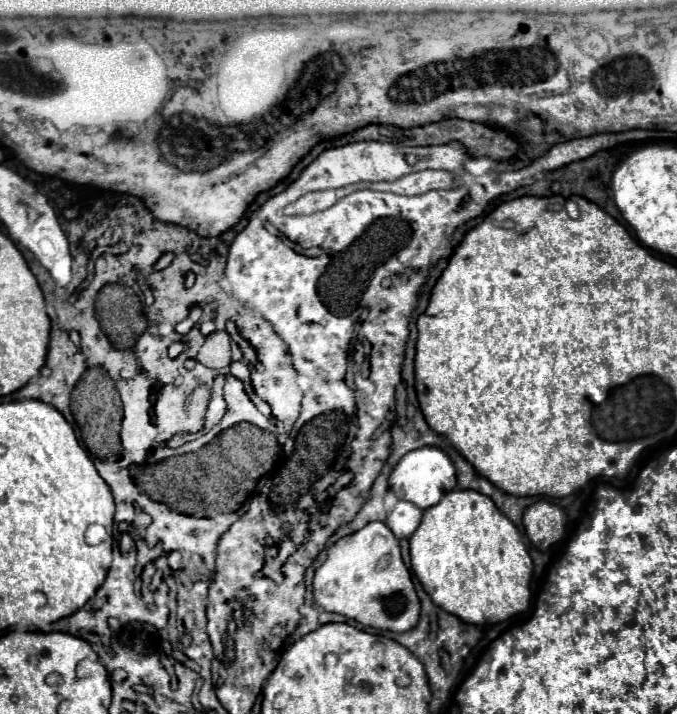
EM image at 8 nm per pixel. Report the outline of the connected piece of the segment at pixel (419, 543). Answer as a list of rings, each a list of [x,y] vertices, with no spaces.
[[[451,490],[449,494],[445,494],[445,498],[441,498],[441,502],[437,506],[431,506],[425,510],[419,528],[409,538],[409,544],[411,544],[411,566],[413,566],[413,572],[419,578],[419,582],[425,586],[425,592],[433,598],[433,602],[437,602],[437,606],[441,606],[443,610],[449,610],[449,614],[457,614],[463,622],[473,622],[477,626],[487,624],[487,622],[503,622],[503,620],[527,610],[529,598],[531,598],[529,584],[531,584],[531,574],[533,574],[533,562],[521,540],[517,526],[501,510],[497,510],[497,506],[493,504],[493,500],[489,496],[485,496],[477,490]]]

